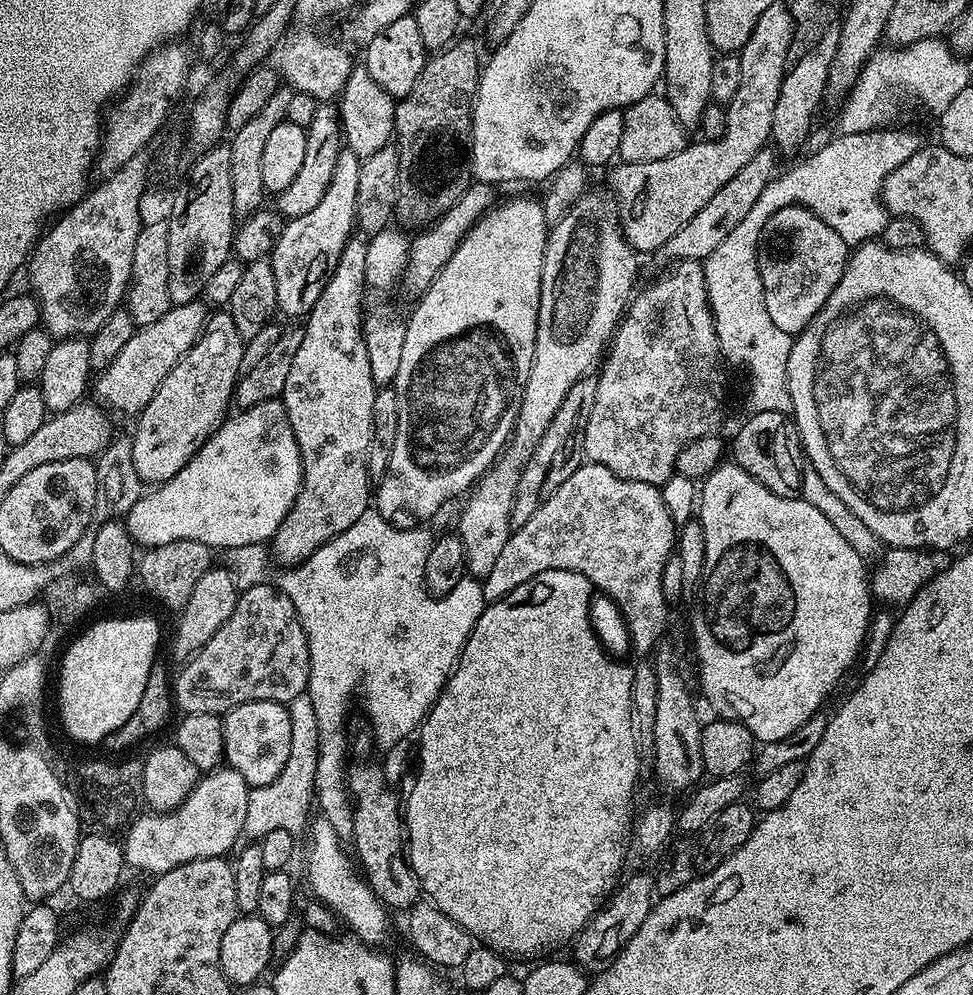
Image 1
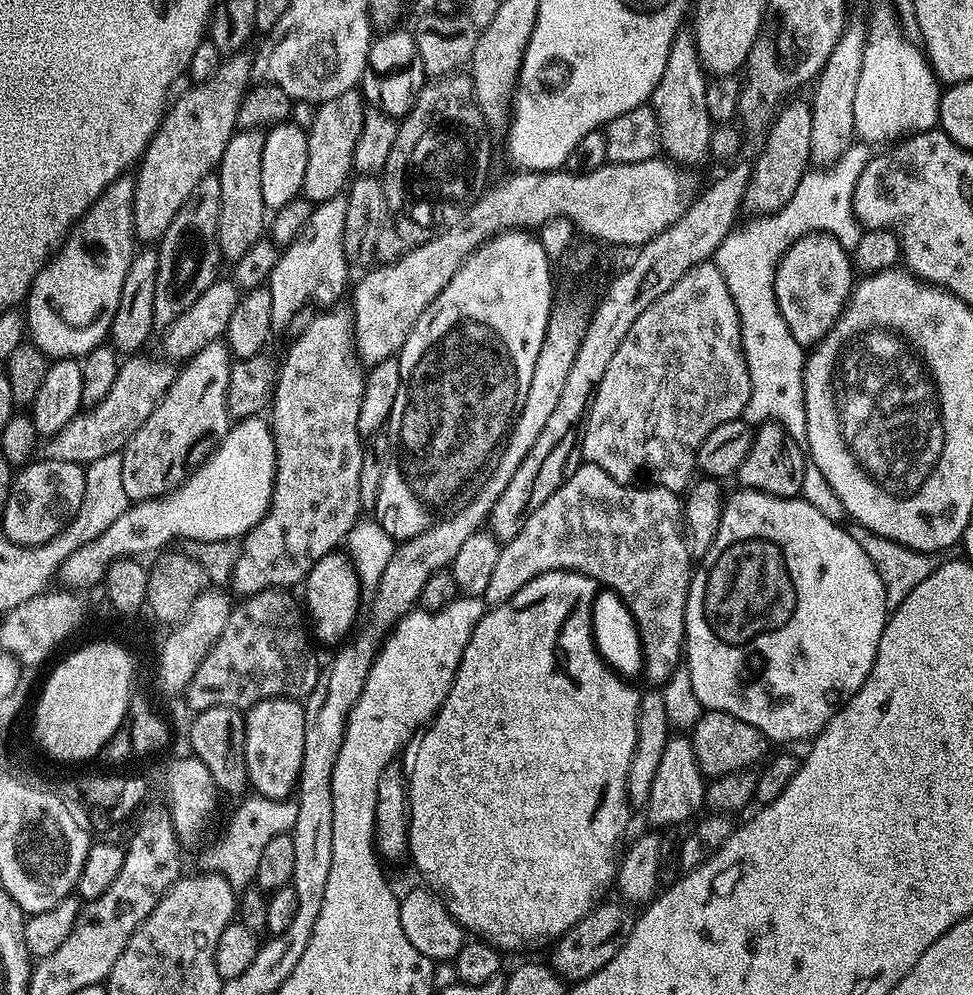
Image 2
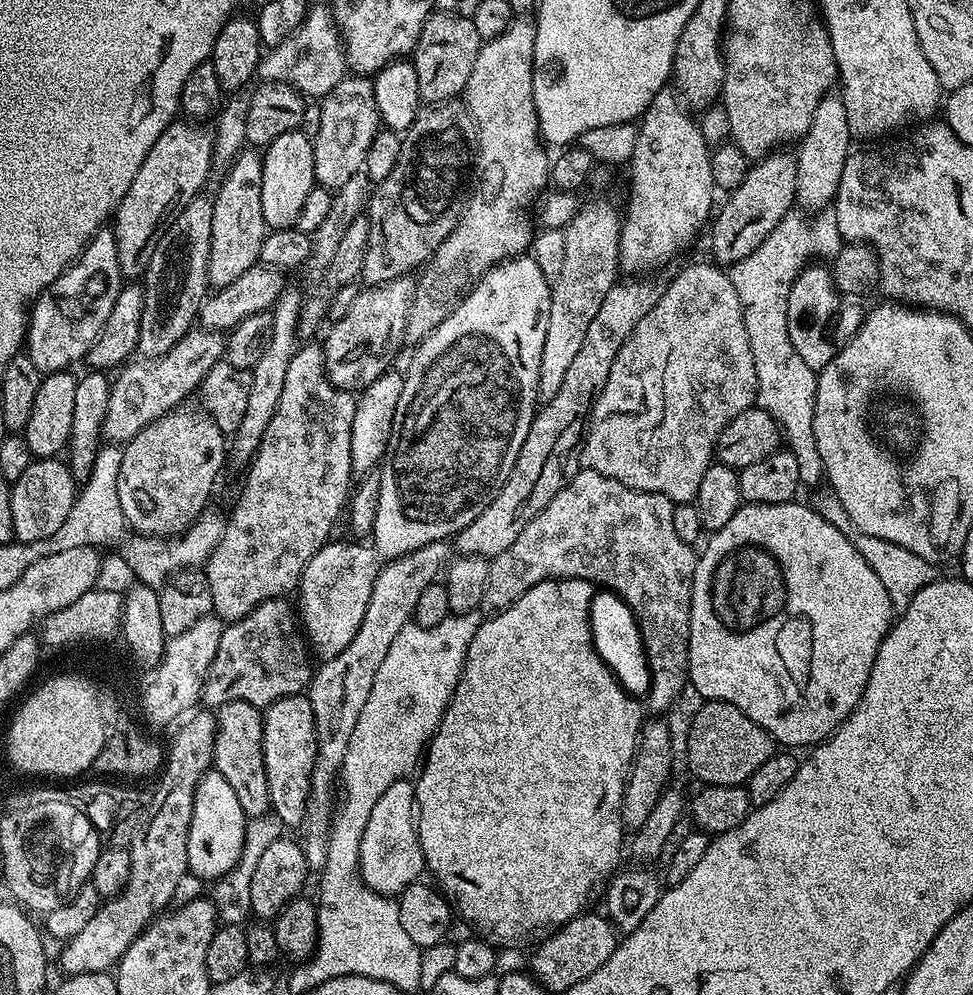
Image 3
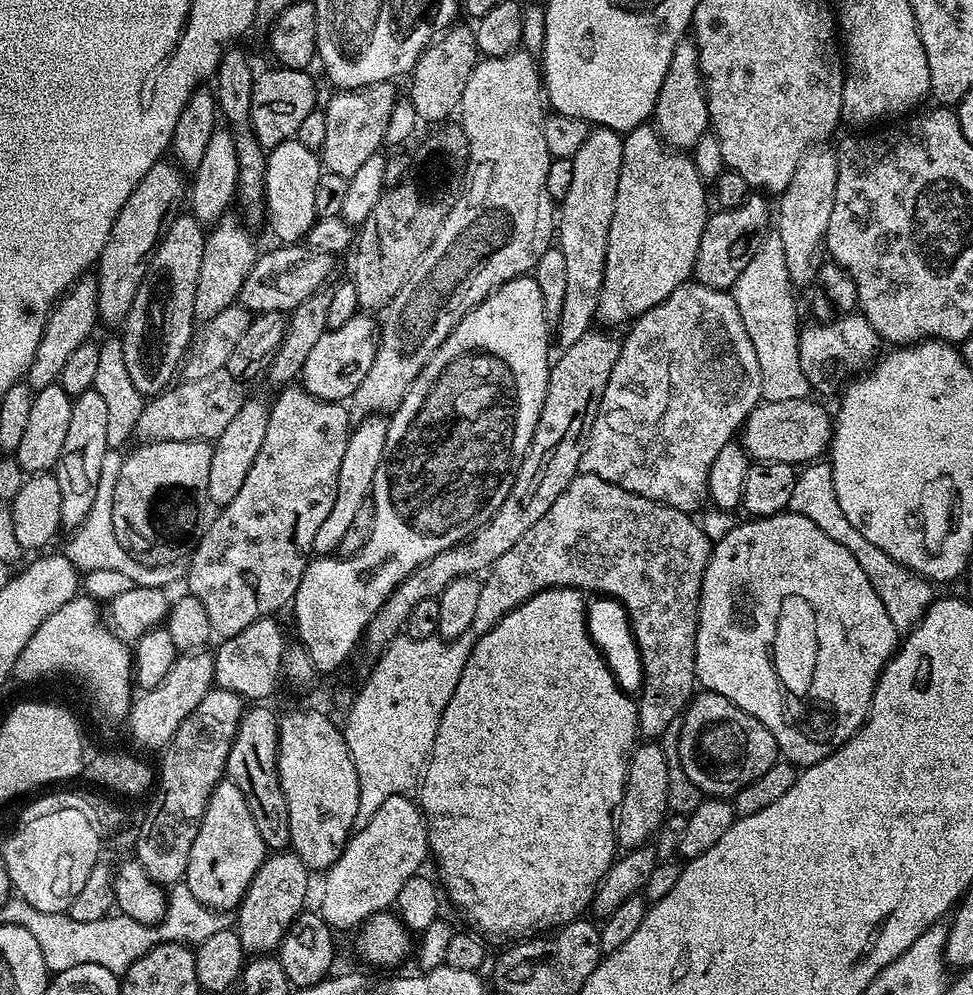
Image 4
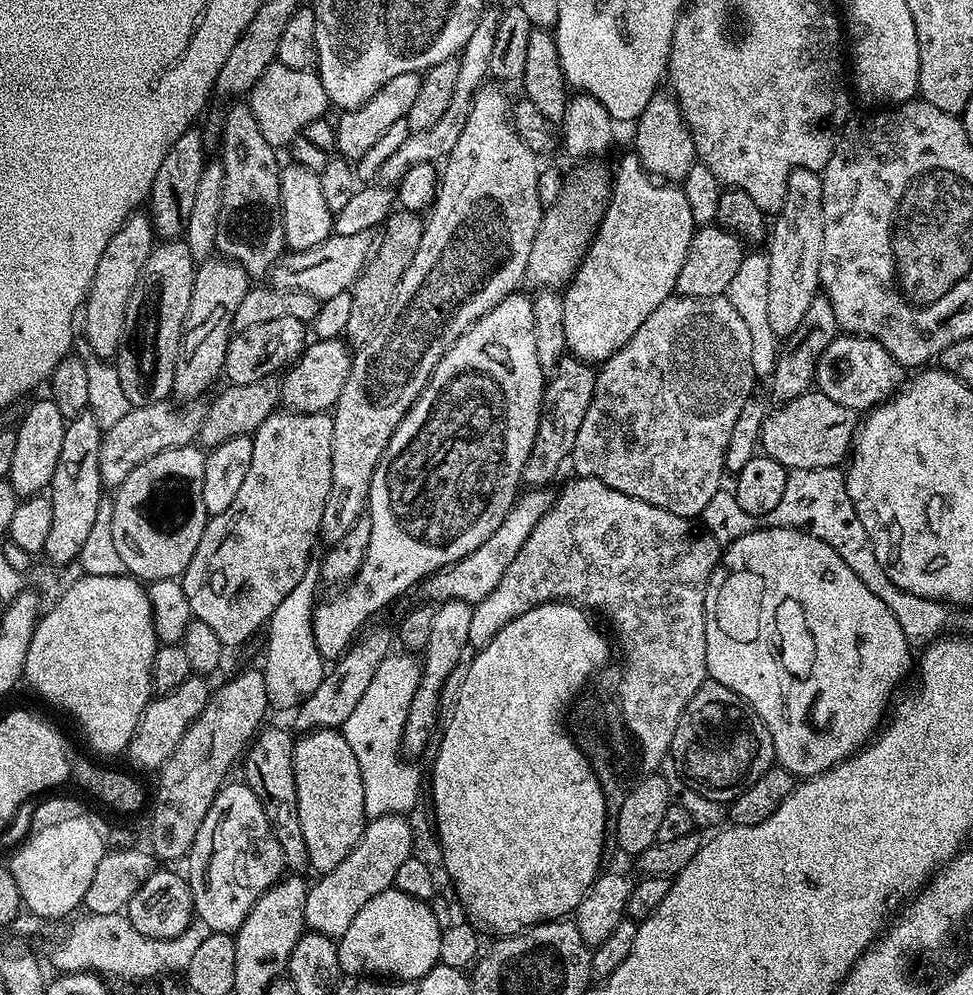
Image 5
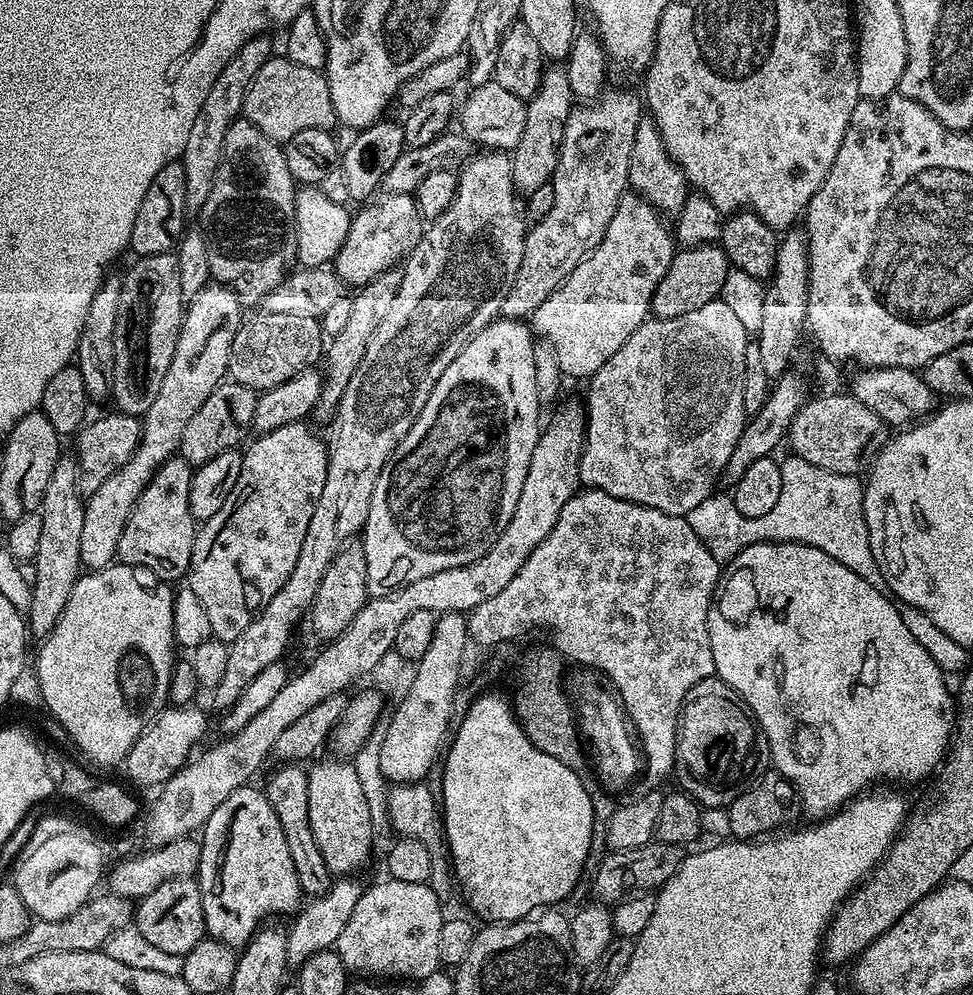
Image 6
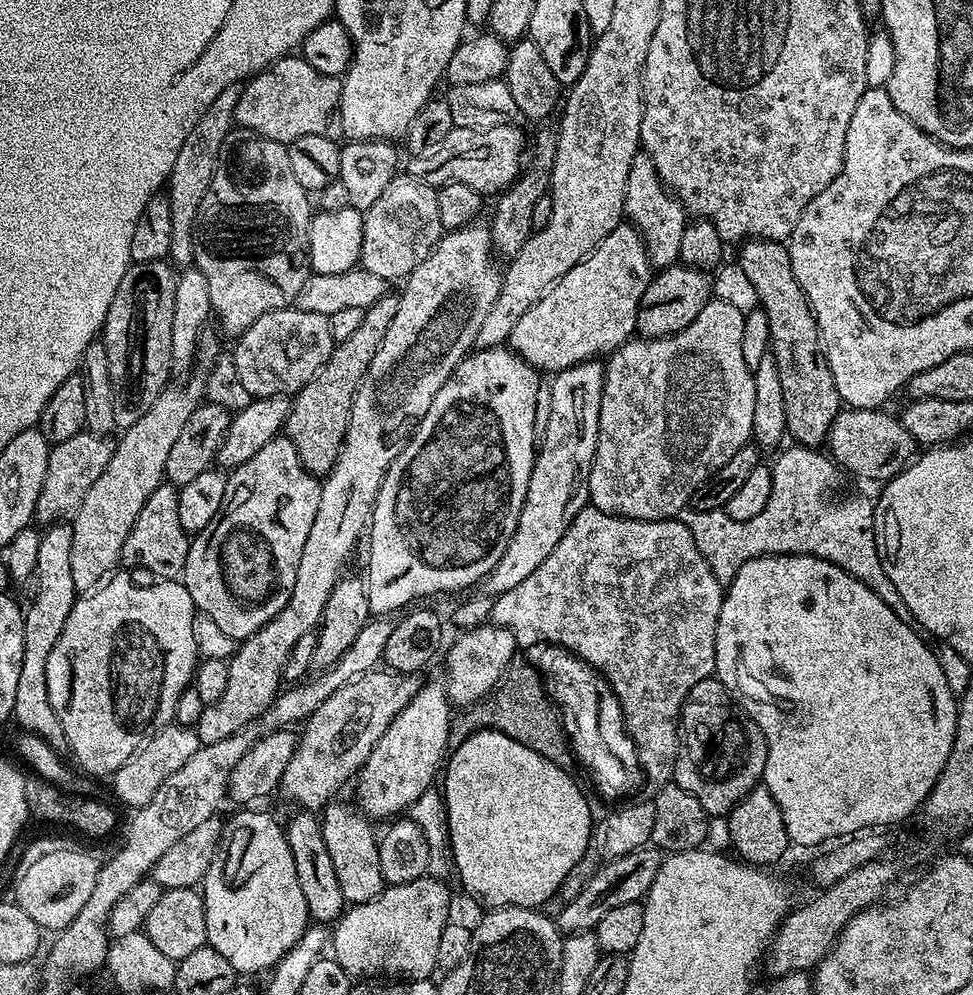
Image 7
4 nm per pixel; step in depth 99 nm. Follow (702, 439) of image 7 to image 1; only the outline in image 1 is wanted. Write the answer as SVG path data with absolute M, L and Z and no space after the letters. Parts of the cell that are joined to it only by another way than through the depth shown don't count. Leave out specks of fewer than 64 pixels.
M678 260L671 265L669 272L664 272L653 284L648 284L644 289L633 295L622 319L612 343L607 349L599 369L596 381L598 382L598 394L594 394L594 410L590 410L590 418L586 422L584 431L584 443L582 451L591 463L606 466L618 478L626 478L634 482L646 482L662 486L676 472L676 455L690 442L694 442L703 436L713 435L717 431L720 419L724 416L724 372L720 369L722 357L720 343L716 333L716 323L712 321L712 307L708 305L708 291L706 290L706 278L704 266L698 260Z

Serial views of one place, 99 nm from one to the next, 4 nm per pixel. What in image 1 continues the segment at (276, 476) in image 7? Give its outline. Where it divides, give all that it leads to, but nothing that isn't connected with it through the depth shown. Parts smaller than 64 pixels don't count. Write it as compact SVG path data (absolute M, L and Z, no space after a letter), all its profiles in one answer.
M363 235L348 237L338 258L338 266L334 266L334 274L330 274L330 282L326 282L326 290L322 290L318 302L314 302L303 321L302 346L298 346L298 354L294 354L290 374L286 377L282 399L300 451L303 476L300 493L290 514L282 518L282 526L278 526L276 535L270 541L271 555L275 559L277 556L284 566L301 564L310 558L310 554L330 542L330 538L342 534L342 530L350 530L350 526L354 526L354 522L358 522L358 518L362 518L362 514L370 508L374 484L368 478L368 451L372 441L374 398L378 385L370 366L363 330L368 246L369 241Z

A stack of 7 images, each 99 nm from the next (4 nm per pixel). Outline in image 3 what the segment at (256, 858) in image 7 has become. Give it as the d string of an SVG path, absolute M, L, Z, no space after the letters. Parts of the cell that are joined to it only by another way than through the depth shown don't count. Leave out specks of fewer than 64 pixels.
M218 771L205 772L194 794L194 814L190 818L190 834L186 842L189 873L209 882L228 873L242 854L248 821L249 817L244 815L242 802L238 802L238 794L234 794L230 782L226 782Z

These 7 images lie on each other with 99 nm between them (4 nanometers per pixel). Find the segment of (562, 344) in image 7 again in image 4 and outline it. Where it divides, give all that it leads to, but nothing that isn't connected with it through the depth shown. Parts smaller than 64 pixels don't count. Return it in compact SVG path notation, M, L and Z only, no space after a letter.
M647 123L640 124L637 128L632 128L623 137L624 145L622 146L622 174L618 174L618 195L614 198L614 218L610 218L610 234L606 238L606 268L604 277L602 278L602 290L598 298L598 306L596 307L596 315L604 326L612 326L608 324L624 324L635 321L646 310L650 310L654 306L658 306L666 298L670 298L670 294L674 294L674 290L678 290L678 286L689 283L693 279L696 271L696 259L698 258L698 242L702 238L702 230L706 226L710 215L710 207L708 208L708 200L710 204L710 196L704 193L706 182L701 179L698 170L694 166L691 155L685 154L683 151L670 148L664 143L664 139L656 133L655 127L649 126Z

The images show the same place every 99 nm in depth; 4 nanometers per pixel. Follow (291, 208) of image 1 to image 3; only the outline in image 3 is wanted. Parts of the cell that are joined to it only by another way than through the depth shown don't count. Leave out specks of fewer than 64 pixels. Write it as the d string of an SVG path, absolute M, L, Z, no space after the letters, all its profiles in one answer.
M348 74L319 101L320 121L316 135L311 137L314 150L314 174L319 187L337 190L364 166L366 150L381 131L378 102L374 86L364 74Z

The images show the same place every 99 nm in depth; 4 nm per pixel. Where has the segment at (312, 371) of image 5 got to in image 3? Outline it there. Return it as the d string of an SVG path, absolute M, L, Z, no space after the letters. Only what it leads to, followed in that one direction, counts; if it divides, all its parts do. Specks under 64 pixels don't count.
M411 275L399 276L385 284L373 284L357 291L354 303L341 320L327 329L328 337L322 340L324 369L335 388L359 393L374 378L393 367L392 359L404 340L404 327L408 317L408 303L416 289L416 280Z

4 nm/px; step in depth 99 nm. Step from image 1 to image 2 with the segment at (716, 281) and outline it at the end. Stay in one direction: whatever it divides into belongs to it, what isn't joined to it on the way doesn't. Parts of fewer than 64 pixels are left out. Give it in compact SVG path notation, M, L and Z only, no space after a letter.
M854 142L846 154L842 154L842 158L833 164L816 166L805 172L802 182L798 182L798 190L794 190L794 198L790 198L786 206L771 212L769 216L745 219L733 228L722 246L718 246L714 257L722 278L726 278L726 290L730 290L730 298L737 310L740 348L744 352L752 387L743 419L752 426L769 422L780 424L802 449L808 446L804 401L806 348L794 342L794 334L790 334L790 326L786 326L786 318L782 318L782 310L778 310L774 294L776 267L782 254L786 254L794 241L812 232L830 234L849 250L858 246L862 225L852 209L854 186L858 186L858 174L862 174L869 158L869 145Z

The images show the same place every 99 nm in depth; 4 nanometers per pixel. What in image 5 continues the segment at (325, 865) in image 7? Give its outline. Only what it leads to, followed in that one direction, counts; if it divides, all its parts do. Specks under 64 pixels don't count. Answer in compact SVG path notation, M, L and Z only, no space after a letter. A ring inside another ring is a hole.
M261 727L252 738L243 757L243 783L258 794L258 802L262 802L262 810L272 827L274 838L278 838L278 846L282 846L282 858L285 869L300 874L308 868L306 841L302 838L302 822L298 822L298 794L294 786L294 762L292 746L294 736L284 728ZM292 735L292 736L291 736Z

